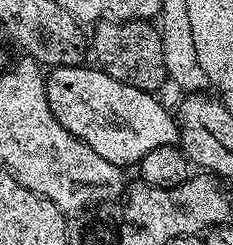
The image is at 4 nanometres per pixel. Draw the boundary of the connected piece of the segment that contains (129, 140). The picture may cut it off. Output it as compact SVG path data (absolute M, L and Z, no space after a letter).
M88 65L53 67L47 72L44 88L50 110L60 124L115 167L127 169L131 163L139 164L150 149L171 147L179 140L173 112L167 111L153 92L122 84L99 69L91 71Z

